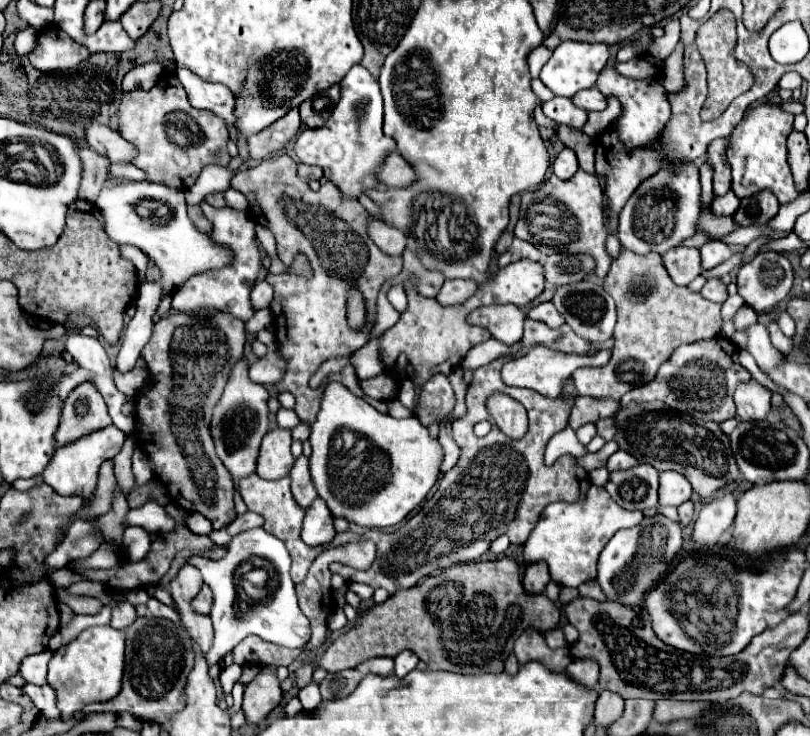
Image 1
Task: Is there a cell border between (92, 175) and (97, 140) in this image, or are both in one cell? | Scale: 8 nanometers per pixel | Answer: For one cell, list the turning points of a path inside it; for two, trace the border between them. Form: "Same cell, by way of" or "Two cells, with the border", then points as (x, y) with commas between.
Two cells, with the border (85, 145), (89, 147), (89, 149), (92, 149), (93, 151), (96, 151), (97, 153), (100, 153), (101, 155), (108, 157), (112, 162)

